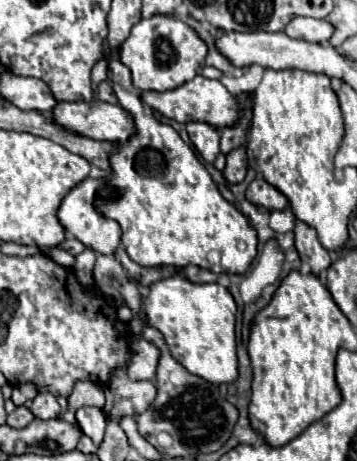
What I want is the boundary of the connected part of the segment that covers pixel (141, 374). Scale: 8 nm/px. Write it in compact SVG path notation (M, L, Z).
M133 338L129 344L131 350L131 360L129 360L129 376L131 380L155 380L157 364L159 364L159 348L145 340L145 338Z

